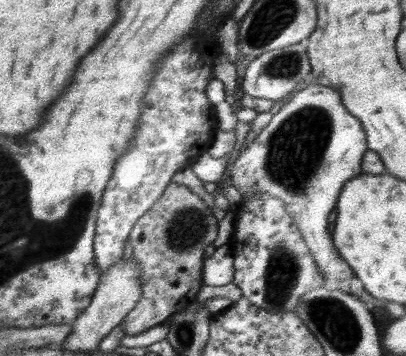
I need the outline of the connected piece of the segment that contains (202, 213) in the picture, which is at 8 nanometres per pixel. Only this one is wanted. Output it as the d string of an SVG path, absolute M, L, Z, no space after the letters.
M169 183L164 193L152 207L134 224L128 237L132 244L134 262L140 266L142 297L136 307L126 314L121 326L126 335L136 335L162 324L168 317L186 310L196 302L198 291L203 286L204 249L211 247L216 239L219 220L212 212L214 206L208 198L201 198L192 190L178 183Z

